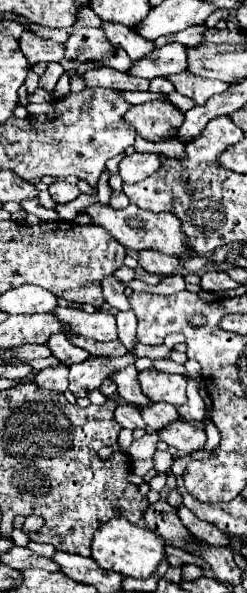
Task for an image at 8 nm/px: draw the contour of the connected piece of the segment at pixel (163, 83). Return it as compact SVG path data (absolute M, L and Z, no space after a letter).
M154 78L154 80L150 82L150 92L170 94L170 92L174 92L174 84L172 84L168 78Z

